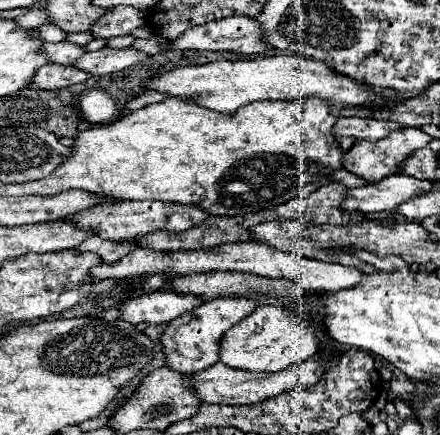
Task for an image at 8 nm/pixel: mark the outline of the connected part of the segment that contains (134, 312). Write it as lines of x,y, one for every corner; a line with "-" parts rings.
153,292
131,298
119,306
119,318
137,326
137,324
167,324
183,312
199,306
199,298
191,294
177,292

